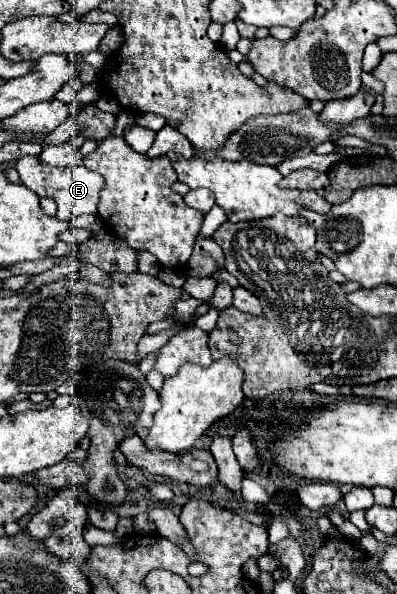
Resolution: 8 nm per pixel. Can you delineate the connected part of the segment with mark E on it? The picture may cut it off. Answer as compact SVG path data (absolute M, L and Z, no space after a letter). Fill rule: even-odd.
M23 156L17 162L17 172L21 176L21 182L37 192L39 196L49 196L57 204L57 214L55 218L69 222L75 216L81 214L95 214L97 212L97 202L99 202L99 192L103 188L103 176L87 170L85 166L73 166L73 168L55 168L49 164L43 164L39 156Z

